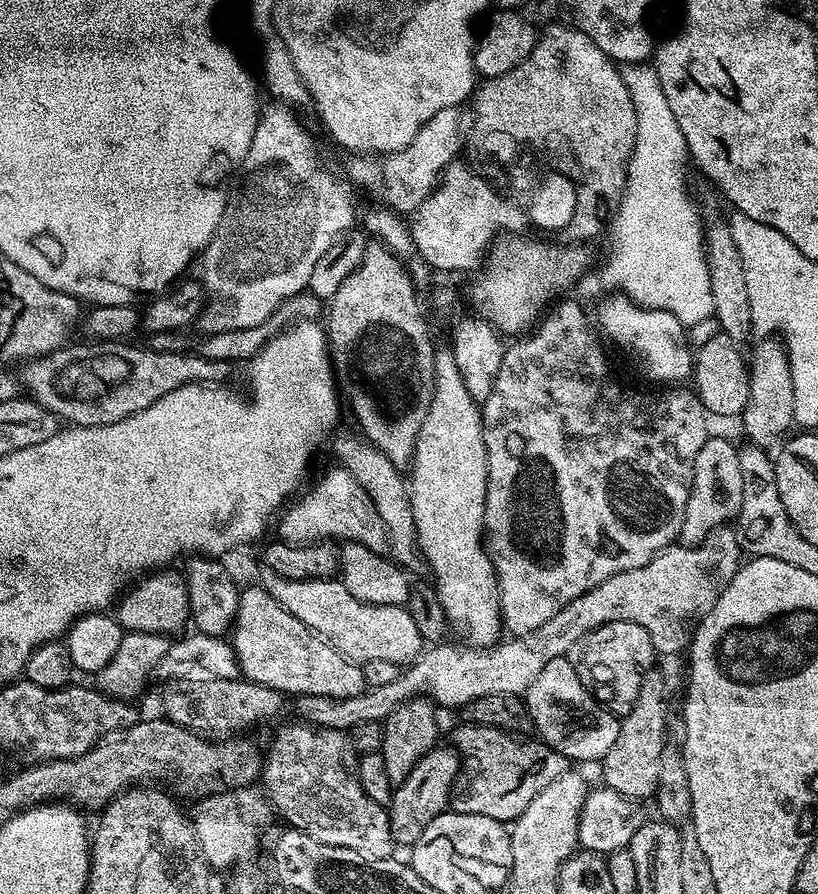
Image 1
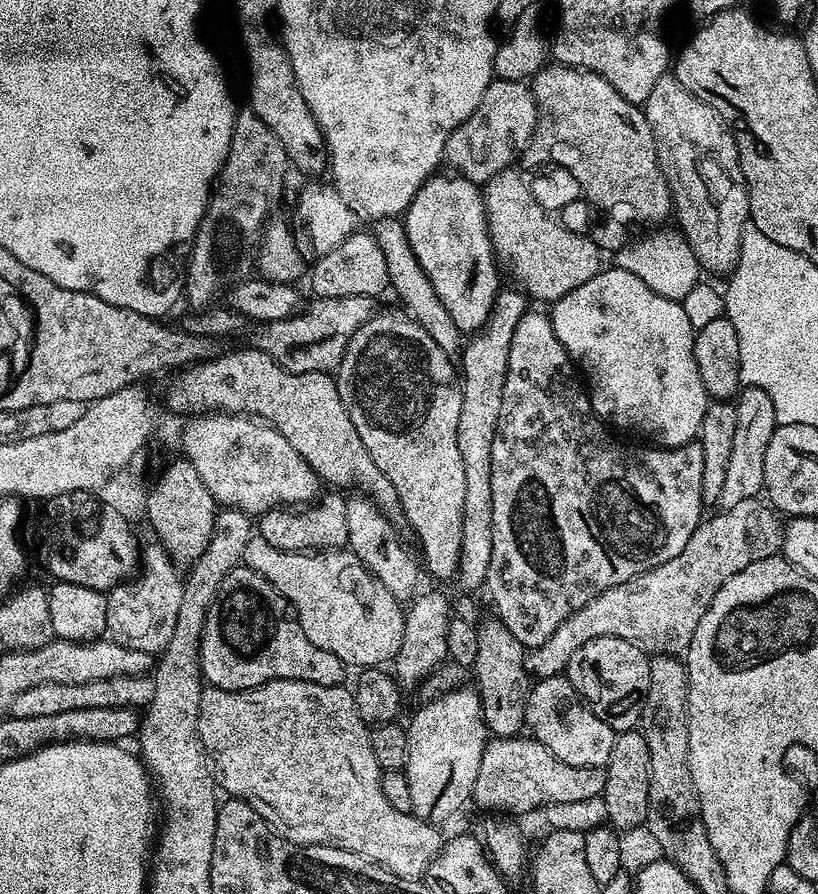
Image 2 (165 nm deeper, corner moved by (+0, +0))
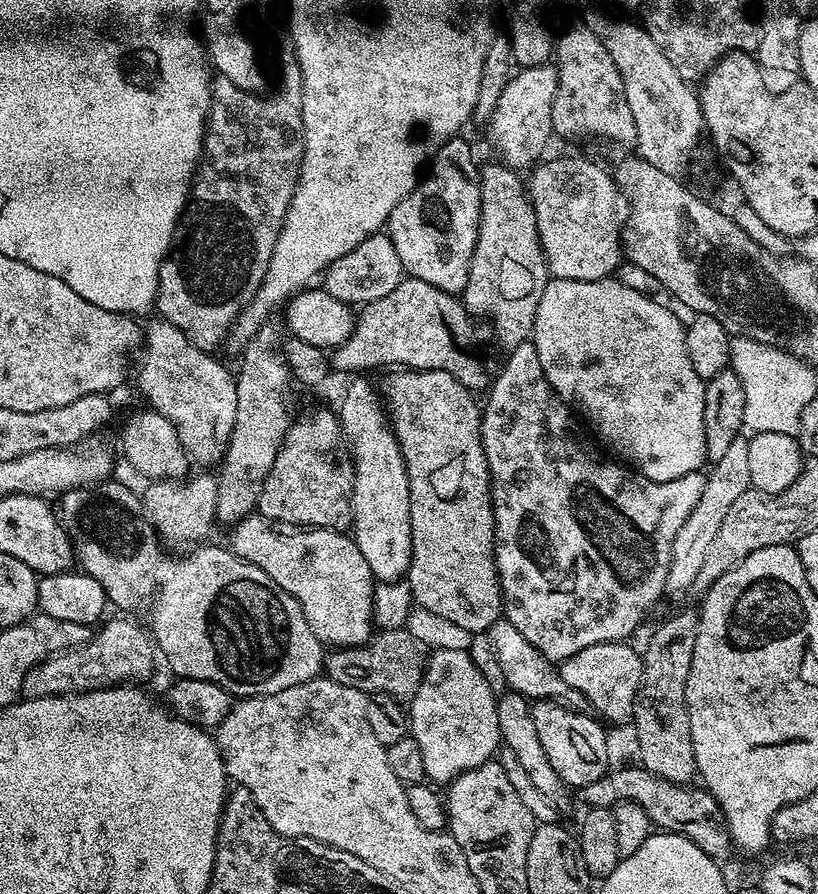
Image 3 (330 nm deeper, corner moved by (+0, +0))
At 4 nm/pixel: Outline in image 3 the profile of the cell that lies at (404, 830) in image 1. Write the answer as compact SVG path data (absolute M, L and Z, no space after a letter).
M438 648L429 655L418 694L414 694L406 708L410 736L418 742L425 763L425 777L429 781L441 784L440 786L447 785L466 770L487 764L493 759L494 753L502 744L496 713L497 699L497 693L492 692L486 678L478 674L478 666L474 666L467 651Z

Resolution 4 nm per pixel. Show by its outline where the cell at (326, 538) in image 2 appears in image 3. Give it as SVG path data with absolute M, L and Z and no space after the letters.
M316 408L305 416L300 416L288 425L284 445L274 458L274 466L262 486L262 494L256 507L259 515L280 526L305 528L330 528L348 530L352 527L352 453L340 431L340 418L328 408Z

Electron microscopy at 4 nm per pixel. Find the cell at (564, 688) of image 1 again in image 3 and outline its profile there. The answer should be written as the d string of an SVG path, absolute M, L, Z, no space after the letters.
M537 699L532 704L532 717L534 730L538 730L538 742L542 742L542 750L546 750L550 766L554 766L565 784L583 790L587 784L598 782L598 778L609 771L608 736L587 711L569 707L557 699Z

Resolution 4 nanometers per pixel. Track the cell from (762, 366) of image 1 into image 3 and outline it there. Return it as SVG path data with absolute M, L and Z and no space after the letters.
M743 435L734 438L734 442L730 442L730 446L726 449L726 454L722 454L722 458L714 461L711 465L712 469L711 467L707 469L702 498L698 498L698 506L690 510L690 518L682 522L677 536L674 537L674 546L670 550L670 570L666 574L664 583L665 593L684 592L695 585L698 570L702 570L702 562L706 562L710 542L714 542L722 522L726 522L726 514L730 511L730 506L734 506L734 502L742 498L744 491L752 487L747 446L748 440Z

